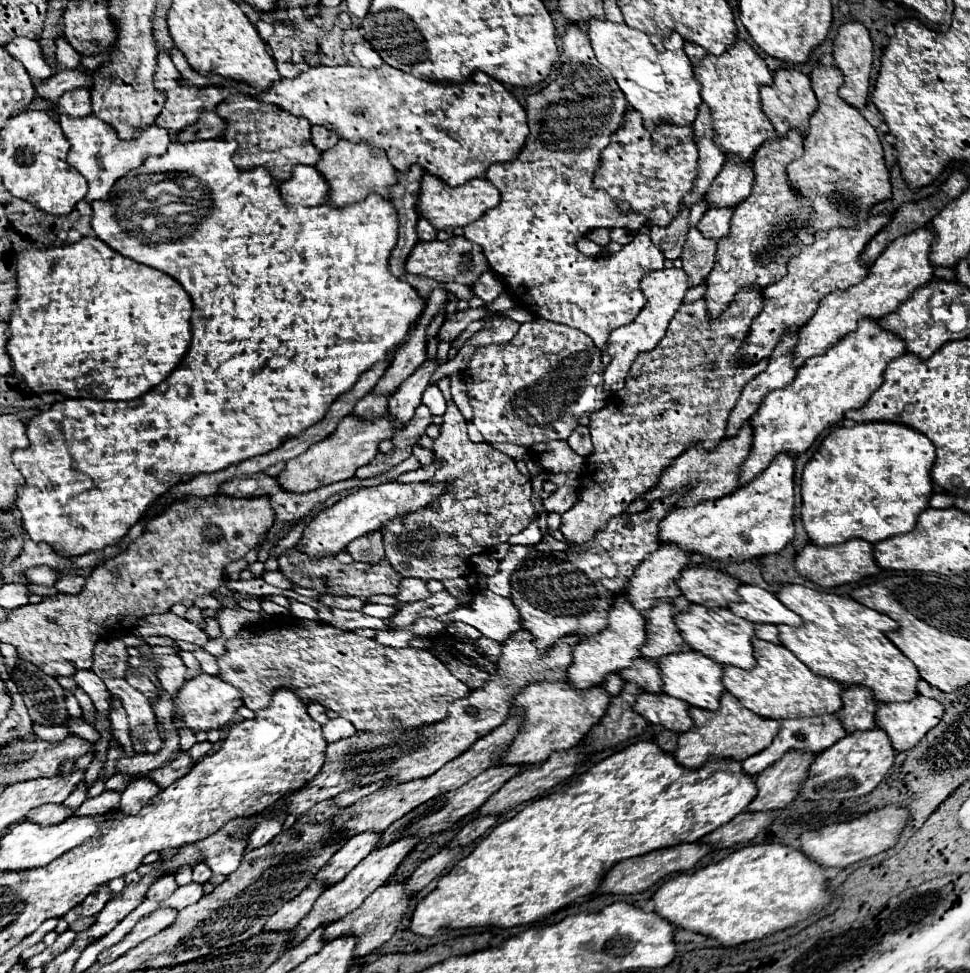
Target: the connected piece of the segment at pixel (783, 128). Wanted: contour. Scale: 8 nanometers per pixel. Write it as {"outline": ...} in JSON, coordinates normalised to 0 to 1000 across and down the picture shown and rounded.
{"outline":[[[803,70],[797,74],[797,86],[785,88],[782,97],[785,97],[785,105],[787,105],[787,115],[791,117],[793,125],[801,134],[801,138],[809,138],[815,132],[822,132],[826,138],[832,136],[834,119],[842,111],[842,101],[836,92],[836,84],[834,84],[832,76],[828,76],[826,72],[818,72],[818,70]]]}

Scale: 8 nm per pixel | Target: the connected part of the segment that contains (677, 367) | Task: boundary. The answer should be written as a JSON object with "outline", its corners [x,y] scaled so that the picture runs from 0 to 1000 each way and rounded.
{"outline":[[[774,294],[772,298],[762,298],[741,327],[731,327],[727,306],[716,310],[704,310],[698,323],[692,327],[686,347],[669,362],[661,362],[653,372],[644,399],[636,401],[626,415],[607,428],[607,444],[611,452],[611,467],[605,471],[603,487],[599,489],[597,514],[589,524],[578,530],[578,547],[585,555],[593,559],[603,559],[611,555],[611,547],[622,545],[624,536],[644,526],[646,518],[661,512],[667,504],[677,497],[677,491],[690,481],[690,475],[704,467],[714,456],[725,456],[727,460],[737,458],[749,442],[752,423],[758,417],[768,395],[791,378],[791,368],[778,374],[766,374],[762,360],[768,354],[776,327],[787,317],[787,296]]]}

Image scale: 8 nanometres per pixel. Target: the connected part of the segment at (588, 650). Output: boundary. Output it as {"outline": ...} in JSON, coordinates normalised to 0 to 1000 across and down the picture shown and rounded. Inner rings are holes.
{"outline":[[[636,610],[630,627],[628,627],[628,641],[626,645],[622,645],[615,652],[605,654],[603,658],[599,658],[593,666],[591,666],[591,680],[585,689],[585,697],[591,701],[593,707],[607,707],[613,703],[622,703],[624,695],[630,691],[638,691],[644,684],[648,684],[648,680],[653,676],[659,674],[659,666],[665,662],[667,658],[667,650],[665,650],[665,633],[663,629],[659,629],[644,610]]]}

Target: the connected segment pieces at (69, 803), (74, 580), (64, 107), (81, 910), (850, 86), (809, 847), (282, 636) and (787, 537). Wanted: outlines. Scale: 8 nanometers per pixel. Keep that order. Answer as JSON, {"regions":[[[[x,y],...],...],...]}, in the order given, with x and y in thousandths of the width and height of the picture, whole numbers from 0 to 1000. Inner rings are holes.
{"regions":[[[[85,803],[78,811],[70,818],[65,826],[75,832],[75,836],[87,824],[91,816],[91,811],[88,803]]],[[[67,590],[67,592],[61,592],[59,594],[59,598],[55,600],[61,608],[69,608],[69,610],[79,610],[79,608],[84,608],[84,602],[86,602],[86,598],[88,598],[88,594],[84,594],[84,592],[79,592],[79,590]]],[[[79,90],[75,95],[67,95],[59,105],[57,105],[57,115],[59,117],[71,117],[73,121],[86,121],[94,117],[94,105],[92,105],[92,92],[94,90]]],[[[104,909],[96,919],[92,919],[86,927],[81,927],[79,931],[75,931],[75,935],[71,935],[65,943],[73,950],[73,948],[77,948],[77,946],[81,946],[81,943],[90,943],[90,941],[98,941],[98,939],[102,939],[104,935],[106,935],[106,931],[114,925],[114,921],[112,921],[114,917],[112,917],[112,911],[110,909]]],[[[877,21],[867,25],[859,41],[859,60],[869,74],[865,95],[881,111],[890,111],[896,95],[896,76],[900,66],[900,45],[890,23]]],[[[912,830],[912,832],[902,832],[900,837],[892,837],[888,841],[881,841],[877,845],[865,845],[865,847],[855,847],[838,855],[830,855],[824,859],[822,872],[838,886],[842,886],[846,892],[871,892],[879,886],[886,886],[890,882],[902,880],[919,869],[923,869],[929,851],[935,845],[935,832],[925,832],[925,830]]],[[[286,633],[275,639],[248,645],[232,662],[232,672],[224,676],[226,695],[244,705],[251,713],[251,724],[267,730],[277,724],[284,707],[300,705],[312,721],[329,721],[337,730],[358,738],[370,752],[395,754],[409,748],[438,748],[461,738],[463,724],[477,717],[484,707],[473,701],[442,668],[434,666],[401,666],[382,656],[372,656],[360,647],[349,647],[333,639],[310,637],[304,633]]],[[[811,465],[801,467],[795,477],[772,497],[752,510],[727,514],[719,520],[698,520],[681,536],[681,557],[694,557],[710,567],[723,567],[739,580],[785,573],[803,567],[820,551],[818,539],[818,485],[820,473]]]]}

